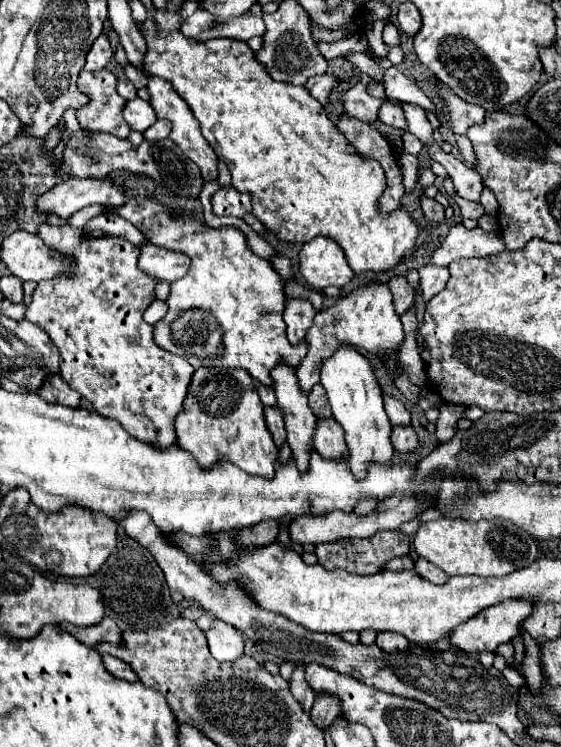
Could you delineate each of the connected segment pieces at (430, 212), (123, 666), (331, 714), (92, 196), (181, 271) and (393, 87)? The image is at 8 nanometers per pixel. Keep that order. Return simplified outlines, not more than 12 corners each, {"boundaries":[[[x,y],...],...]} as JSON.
{"boundaries":[[[421,197],[423,215],[443,221],[445,209],[435,199]],[[105,655],[105,669],[117,679],[137,681],[135,671],[121,659]],[[315,697],[311,721],[327,729],[337,717],[333,697]],[[109,179],[63,181],[37,199],[37,211],[69,219],[87,205],[125,203]],[[145,243],[139,265],[173,283],[187,275],[185,253]],[[397,67],[383,73],[389,99],[435,111],[429,97]]]}

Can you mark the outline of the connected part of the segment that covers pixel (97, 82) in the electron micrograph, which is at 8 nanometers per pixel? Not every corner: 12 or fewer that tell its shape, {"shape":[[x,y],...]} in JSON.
{"shape":[[83,69],[79,89],[91,103],[77,111],[81,127],[129,135],[127,101],[109,69]]}

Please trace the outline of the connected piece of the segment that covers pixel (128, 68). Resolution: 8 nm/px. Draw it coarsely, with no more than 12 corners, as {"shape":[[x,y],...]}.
{"shape":[[125,65],[123,73],[137,89],[147,85],[137,67]]}

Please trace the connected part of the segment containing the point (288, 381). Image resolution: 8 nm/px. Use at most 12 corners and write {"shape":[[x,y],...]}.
{"shape":[[287,365],[271,371],[297,469],[309,469],[317,417]]}

